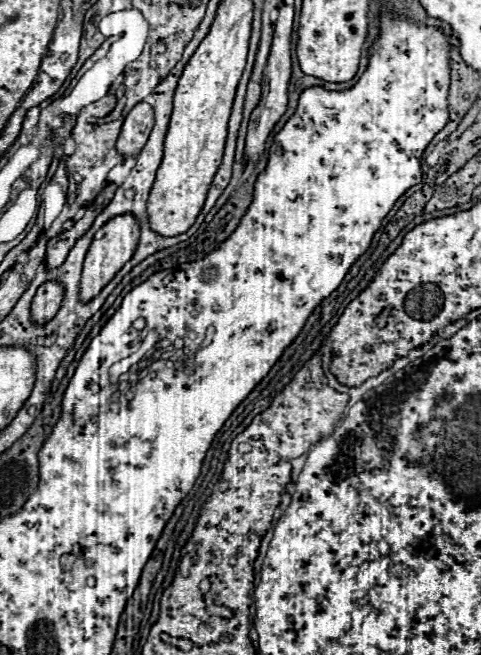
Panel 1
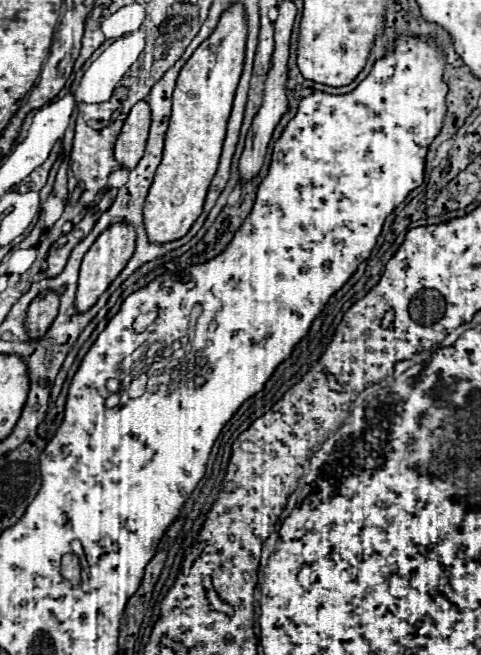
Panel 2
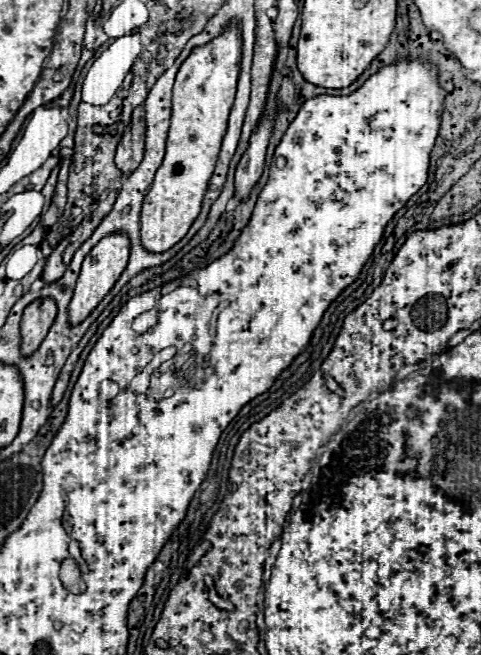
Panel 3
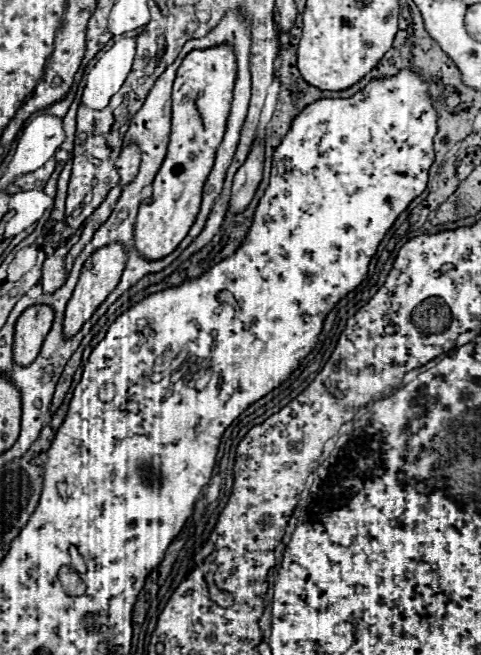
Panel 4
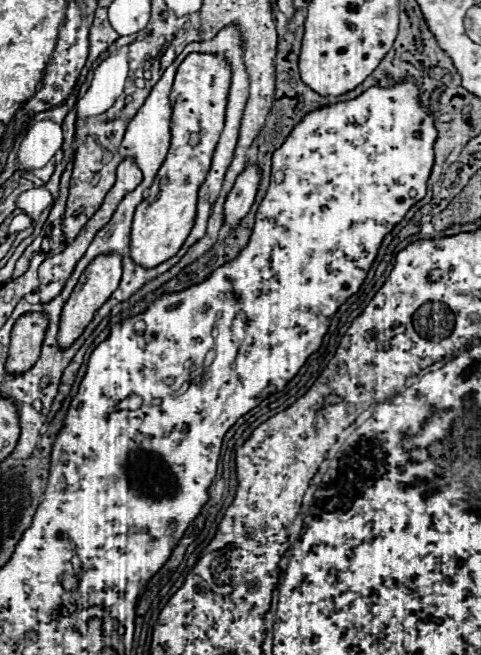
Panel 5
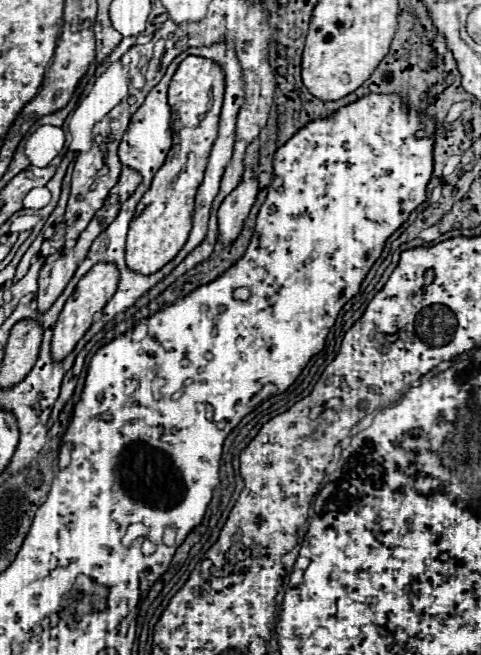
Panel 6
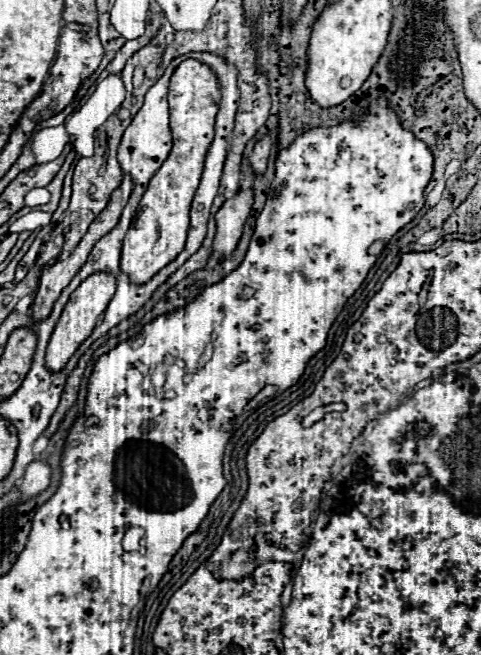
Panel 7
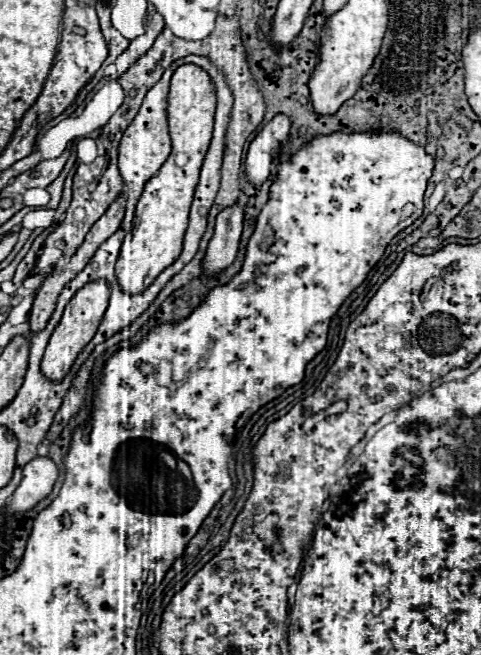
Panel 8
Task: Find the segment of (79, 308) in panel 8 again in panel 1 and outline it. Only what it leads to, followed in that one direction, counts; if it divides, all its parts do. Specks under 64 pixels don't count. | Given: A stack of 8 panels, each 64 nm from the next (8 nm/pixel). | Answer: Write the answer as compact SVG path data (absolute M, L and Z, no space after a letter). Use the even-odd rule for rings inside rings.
M122 214L112 218L110 222L106 222L94 236L92 246L86 254L84 260L84 268L82 268L82 280L80 280L80 300L86 304L90 302L94 296L98 296L98 292L102 292L102 288L116 276L116 272L132 258L136 244L140 238L140 230L138 230L138 222L134 216L130 214Z

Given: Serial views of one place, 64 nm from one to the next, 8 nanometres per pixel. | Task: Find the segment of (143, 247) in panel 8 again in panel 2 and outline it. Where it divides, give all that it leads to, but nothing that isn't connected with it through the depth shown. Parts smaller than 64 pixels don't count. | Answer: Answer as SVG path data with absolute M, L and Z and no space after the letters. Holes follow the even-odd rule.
M232 6L222 14L214 34L194 50L178 74L164 156L144 204L144 228L150 244L168 244L186 236L202 212L208 186L218 168L244 50L246 14L242 6Z

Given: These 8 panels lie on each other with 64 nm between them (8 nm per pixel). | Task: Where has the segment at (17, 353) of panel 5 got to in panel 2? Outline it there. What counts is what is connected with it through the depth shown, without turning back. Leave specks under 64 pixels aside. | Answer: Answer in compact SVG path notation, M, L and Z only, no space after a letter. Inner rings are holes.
M50 290L40 292L38 298L30 302L30 308L26 312L26 334L30 336L30 340L38 340L38 336L46 334L46 328L50 328L50 324L58 316L58 306L58 294Z

